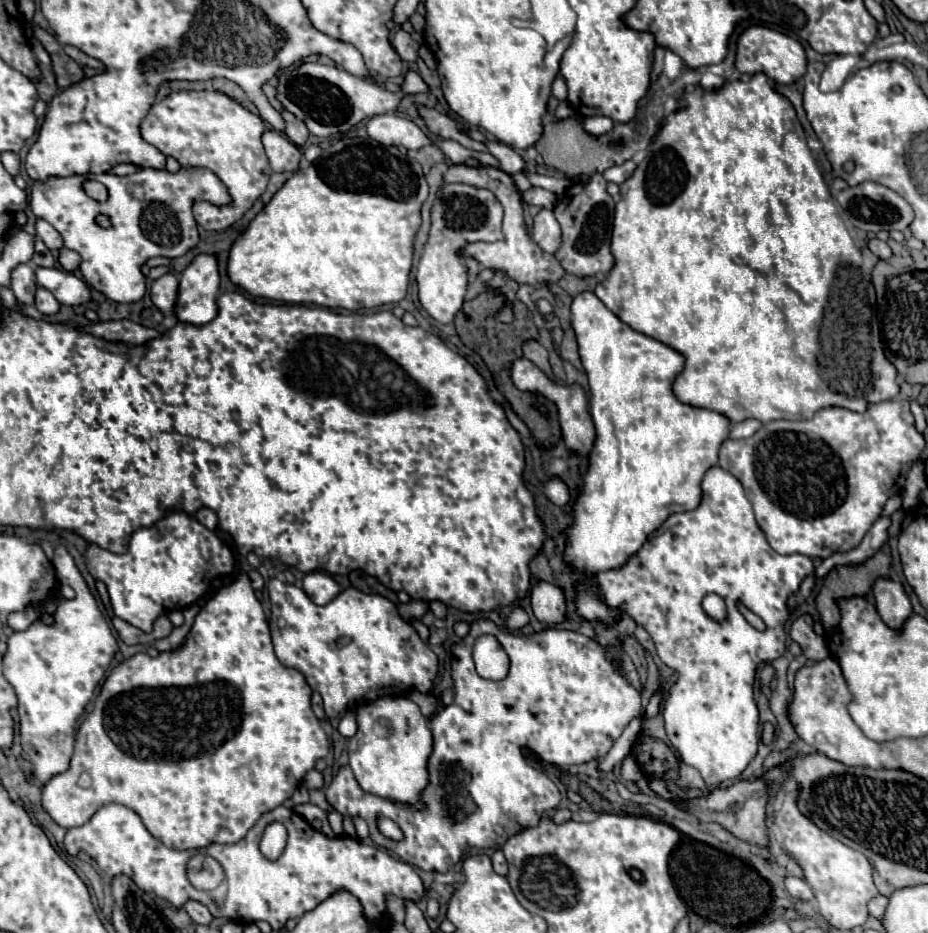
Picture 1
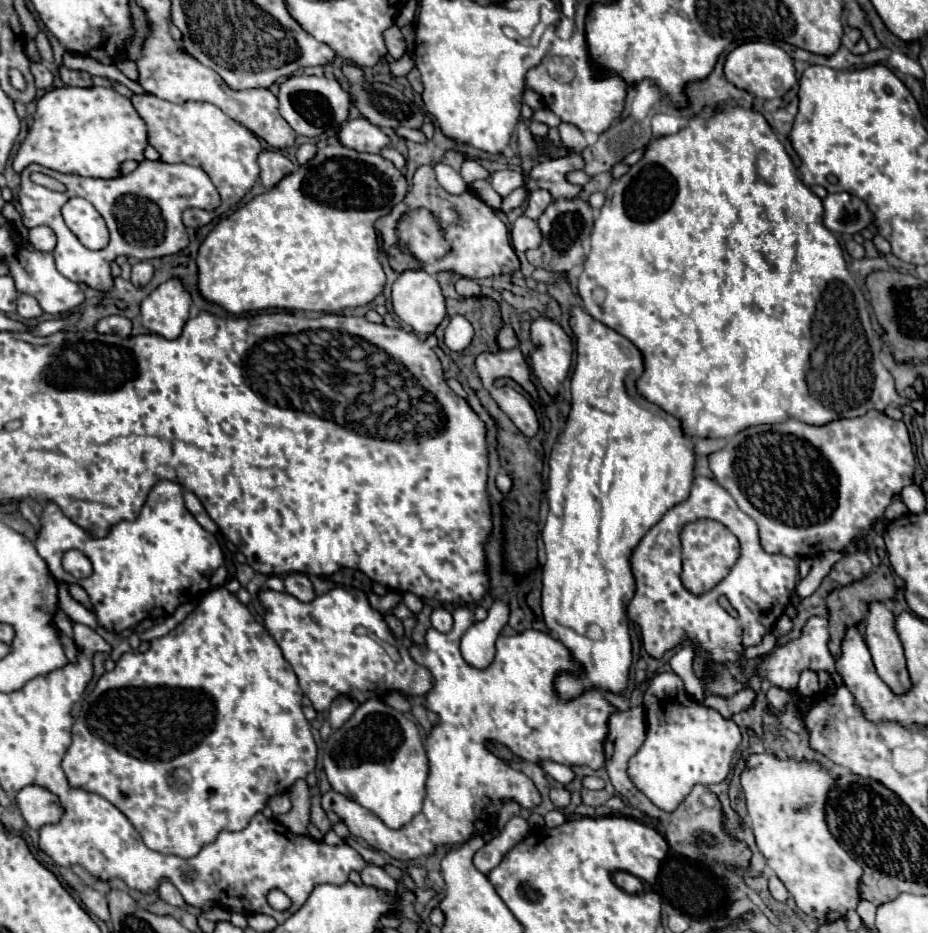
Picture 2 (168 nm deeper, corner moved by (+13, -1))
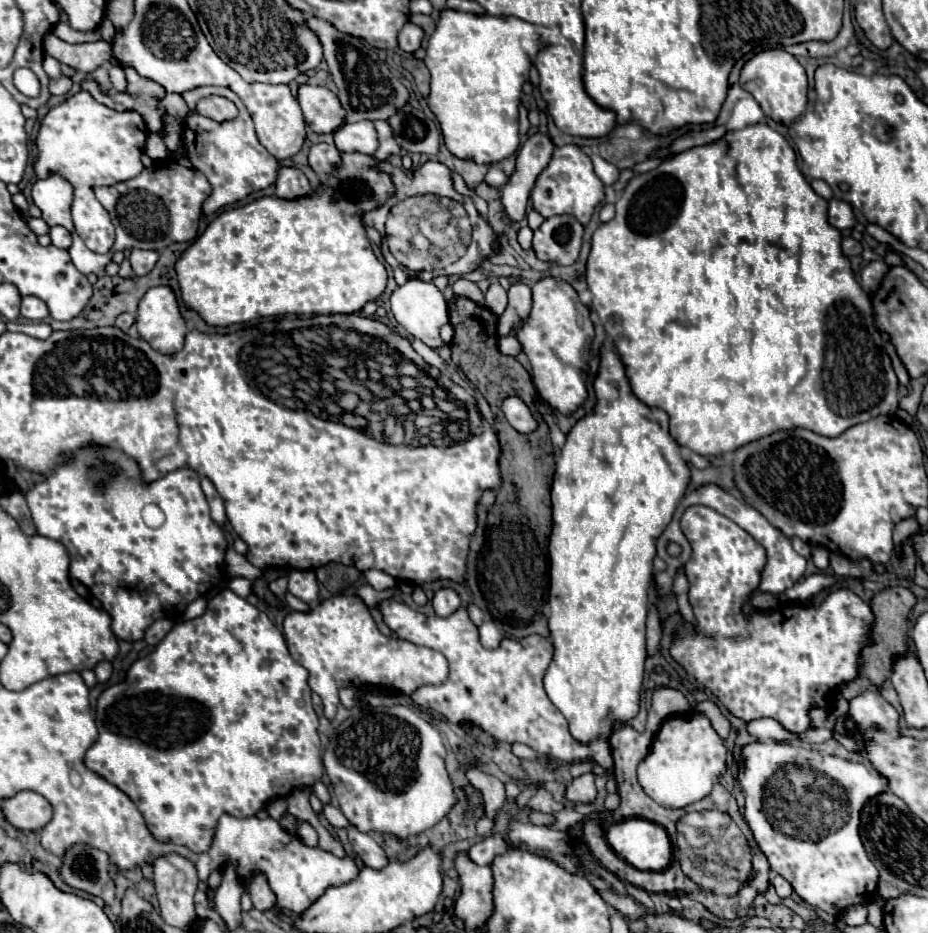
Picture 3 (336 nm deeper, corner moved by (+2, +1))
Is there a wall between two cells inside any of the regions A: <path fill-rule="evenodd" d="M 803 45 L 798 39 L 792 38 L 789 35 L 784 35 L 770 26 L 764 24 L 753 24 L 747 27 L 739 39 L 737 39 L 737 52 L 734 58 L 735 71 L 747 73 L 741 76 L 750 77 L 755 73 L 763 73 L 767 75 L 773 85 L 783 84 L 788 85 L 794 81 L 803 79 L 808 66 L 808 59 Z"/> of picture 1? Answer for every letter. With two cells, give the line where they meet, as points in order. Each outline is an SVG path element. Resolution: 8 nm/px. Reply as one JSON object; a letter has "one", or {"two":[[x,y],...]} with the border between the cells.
{"A":"one"}

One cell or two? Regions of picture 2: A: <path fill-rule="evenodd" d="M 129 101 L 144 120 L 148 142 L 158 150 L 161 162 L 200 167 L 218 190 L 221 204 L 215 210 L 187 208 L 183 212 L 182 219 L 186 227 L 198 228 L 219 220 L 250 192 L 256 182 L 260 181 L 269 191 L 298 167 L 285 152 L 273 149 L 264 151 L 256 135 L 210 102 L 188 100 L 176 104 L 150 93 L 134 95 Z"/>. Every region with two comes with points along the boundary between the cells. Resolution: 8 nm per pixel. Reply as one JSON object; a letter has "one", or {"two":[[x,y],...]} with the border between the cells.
{"A":{"two":[[263,150],[256,159],[260,171],[258,174],[259,180]]}}

